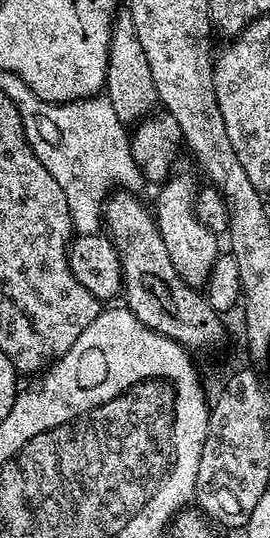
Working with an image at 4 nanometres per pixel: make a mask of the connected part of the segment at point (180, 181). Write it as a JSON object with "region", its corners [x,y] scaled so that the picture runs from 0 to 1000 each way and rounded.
{"region":[[[667,320],[633,325],[630,333],[581,351],[585,433],[593,442],[607,442],[607,459],[622,465],[622,480],[637,480],[637,494],[652,494],[652,509],[667,509],[667,517],[681,517],[696,532],[748,539],[770,524],[778,504],[807,485],[815,439],[811,433],[770,428],[770,420],[756,420],[756,413],[741,413],[733,403],[726,366],[741,355],[741,342],[696,322]]]}

